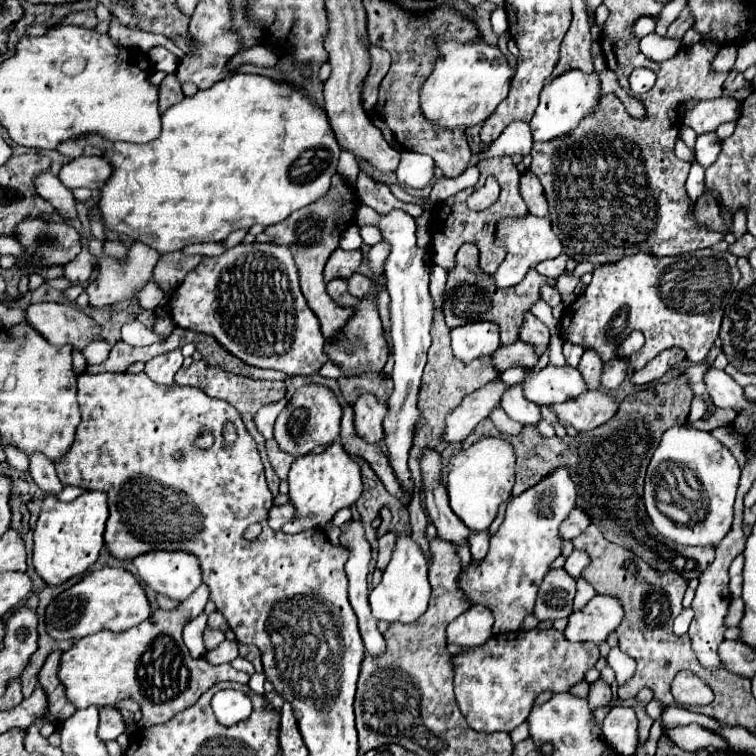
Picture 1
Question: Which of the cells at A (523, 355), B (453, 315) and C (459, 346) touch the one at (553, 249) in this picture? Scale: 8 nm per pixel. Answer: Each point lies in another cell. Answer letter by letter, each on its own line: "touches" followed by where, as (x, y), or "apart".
A: apart
B: touches (512, 285)
C: apart

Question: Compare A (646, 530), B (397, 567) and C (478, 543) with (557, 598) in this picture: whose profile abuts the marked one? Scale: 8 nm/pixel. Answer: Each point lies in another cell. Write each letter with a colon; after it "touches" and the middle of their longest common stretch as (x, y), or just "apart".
A: apart
B: apart
C: apart

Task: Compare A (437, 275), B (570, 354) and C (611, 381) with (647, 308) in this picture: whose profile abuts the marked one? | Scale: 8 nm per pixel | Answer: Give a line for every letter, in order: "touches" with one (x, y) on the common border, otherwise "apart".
A: apart
B: touches (575, 343)
C: touches (612, 359)

